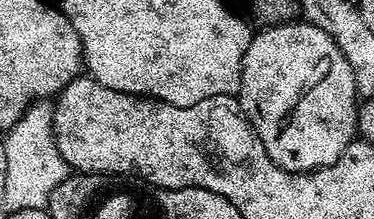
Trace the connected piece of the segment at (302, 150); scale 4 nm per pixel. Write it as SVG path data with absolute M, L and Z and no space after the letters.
M293 20L279 26L261 29L261 31L261 34L257 38L255 35L249 41L248 50L244 54L244 67L240 73L238 101L244 110L244 115L252 122L253 128L258 132L258 136L266 148L266 152L272 157L273 162L277 162L283 170L311 172L313 170L320 170L324 166L333 166L340 159L342 152L348 147L349 142L353 141L354 135L358 130L358 91L346 56L342 56L338 44L334 44L332 37L321 26L314 26L307 20Z

